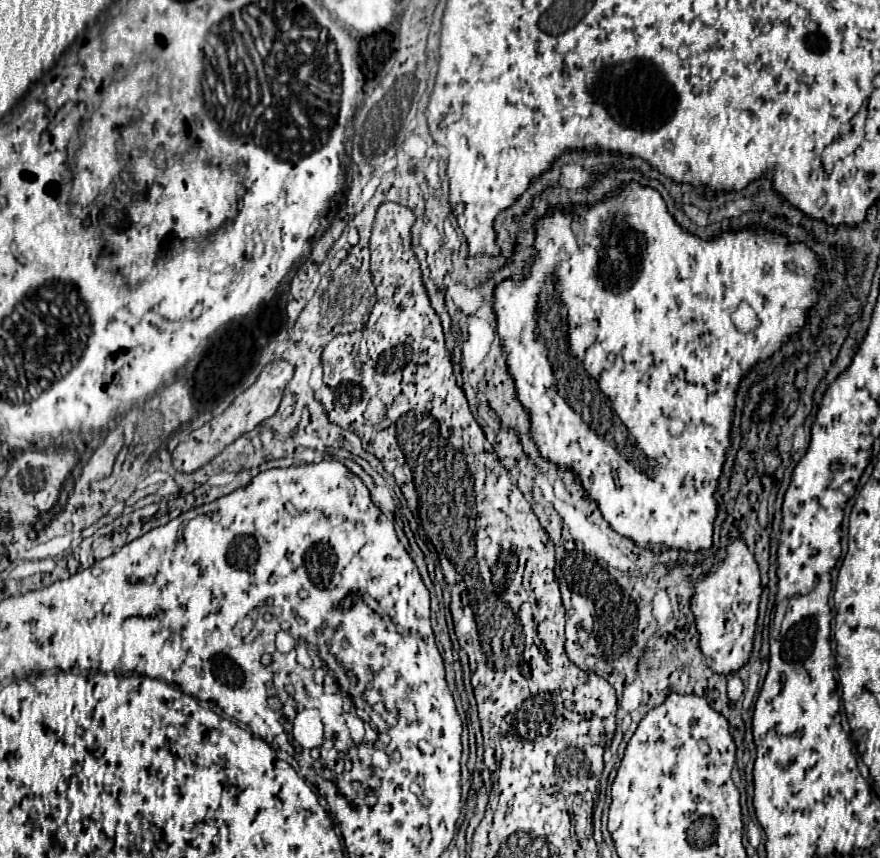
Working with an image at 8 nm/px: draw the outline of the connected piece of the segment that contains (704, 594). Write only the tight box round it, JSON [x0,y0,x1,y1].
[692,529,762,675]

